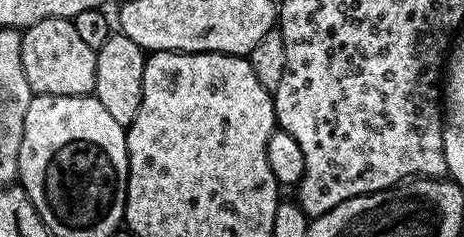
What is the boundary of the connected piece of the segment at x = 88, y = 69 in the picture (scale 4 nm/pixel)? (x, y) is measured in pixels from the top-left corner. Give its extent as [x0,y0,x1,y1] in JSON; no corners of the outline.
[20,16,96,96]

